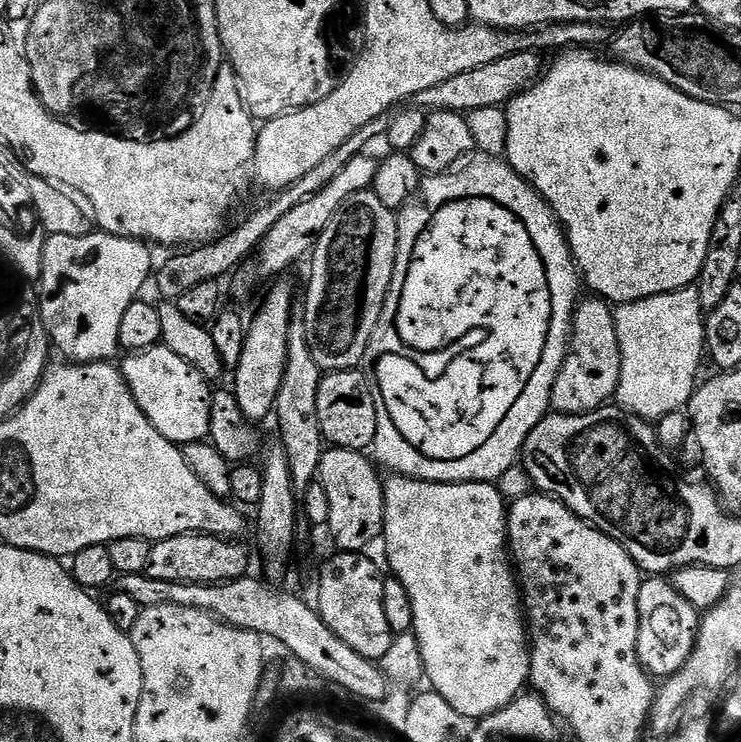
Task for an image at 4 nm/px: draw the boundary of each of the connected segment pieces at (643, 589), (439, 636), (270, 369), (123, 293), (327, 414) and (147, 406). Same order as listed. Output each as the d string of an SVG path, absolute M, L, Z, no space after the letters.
M660 574L641 579L638 590L637 656L649 676L673 676L687 662L696 644L696 631L700 628L701 619L701 613L674 590L669 579Z
M392 474L383 483L384 534L382 545L384 544L384 552L388 555L388 564L392 567L391 575L398 582L402 582L402 586L406 586L406 594L410 596L410 606L414 608L412 632L418 642L418 650L422 654L427 683L432 683L429 684L431 691L436 692L442 698L446 698L446 702L450 702L450 706L454 706L454 710L458 710L460 716L472 722L479 722L485 716L502 710L510 701L516 699L529 681L530 640L523 615L519 583L515 577L515 571L510 561L510 553L507 549L506 499L504 500L503 494L496 489L497 485L492 482L435 484L429 480L415 480L409 476Z
M280 280L264 296L264 301L260 304L260 309L256 312L256 317L250 320L248 324L248 333L246 334L246 346L242 346L242 362L234 370L236 381L230 384L230 390L238 398L238 406L242 408L242 414L253 422L261 422L273 415L276 410L276 399L278 398L278 389L282 386L282 374L286 364L286 350L288 349L288 335L290 326L294 319L292 313L292 288L284 281Z
M93 230L87 236L48 236L44 241L44 257L38 283L39 311L48 339L61 352L65 361L73 364L99 364L112 362L121 351L118 325L122 314L141 295L144 283L149 283L154 272L152 252L145 241L115 236L109 232Z
M347 368L341 372L321 375L318 386L318 423L322 425L325 441L333 448L345 448L367 453L376 443L378 410L363 371Z
M163 346L134 352L123 358L124 380L134 394L134 402L138 402L142 414L150 418L158 434L162 434L177 446L209 439L213 389L210 387L210 381L202 373L194 370L194 366L186 362L186 358L178 358L174 350Z

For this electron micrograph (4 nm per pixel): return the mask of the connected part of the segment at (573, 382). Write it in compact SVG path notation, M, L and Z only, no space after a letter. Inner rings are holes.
M599 298L581 299L572 314L572 331L564 365L552 387L551 411L573 416L605 407L617 395L622 374L622 354L613 305Z

